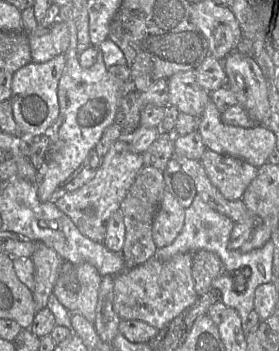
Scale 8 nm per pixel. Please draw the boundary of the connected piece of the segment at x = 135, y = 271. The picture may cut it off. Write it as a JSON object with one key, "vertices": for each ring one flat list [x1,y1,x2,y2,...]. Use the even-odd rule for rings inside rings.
{"vertices":[[192,253,178,254,167,261,154,257,115,276,113,309,121,320,140,320,160,330,191,307,199,298,191,273]]}

